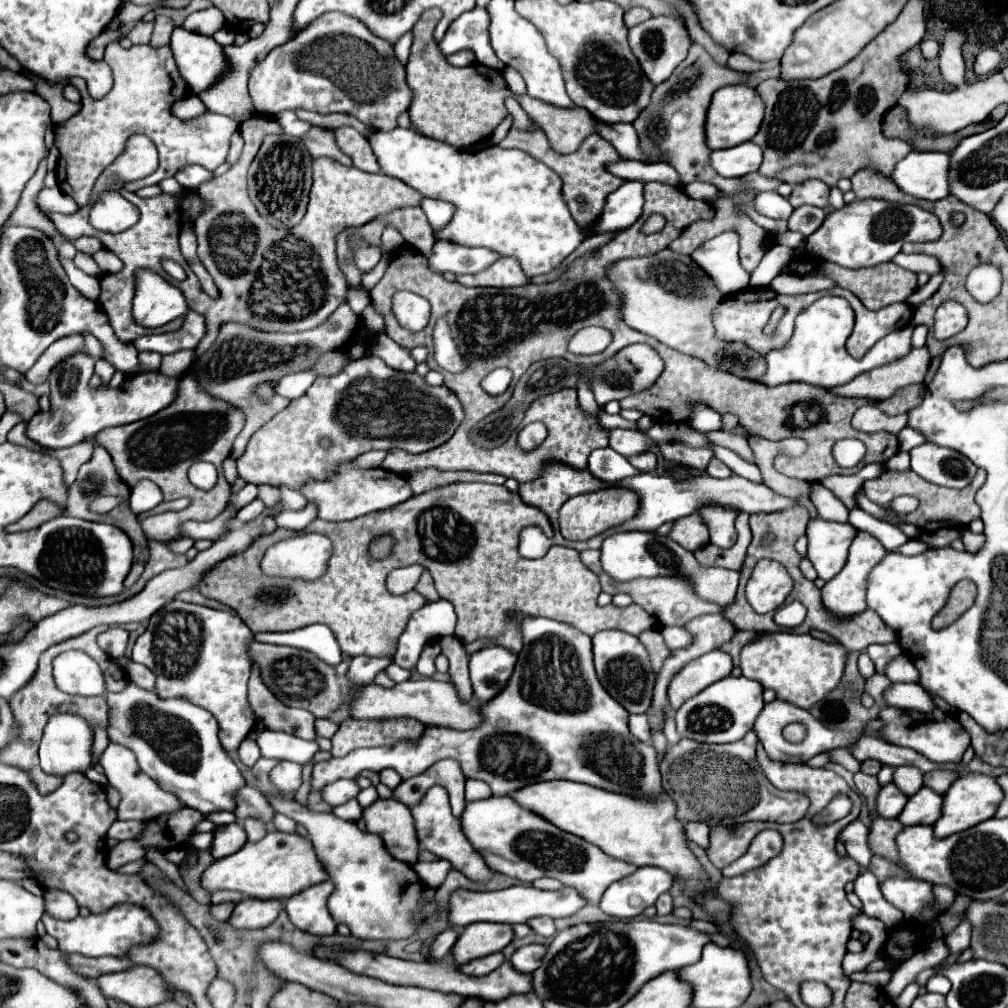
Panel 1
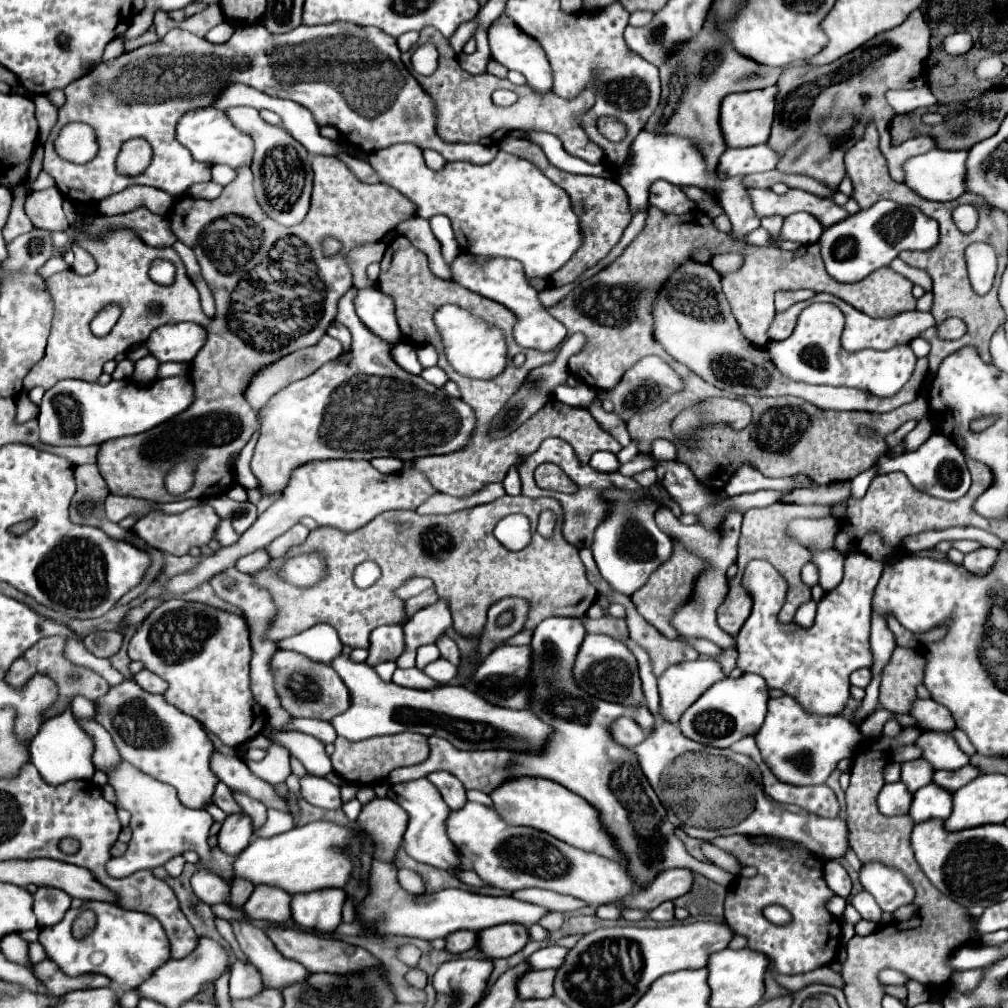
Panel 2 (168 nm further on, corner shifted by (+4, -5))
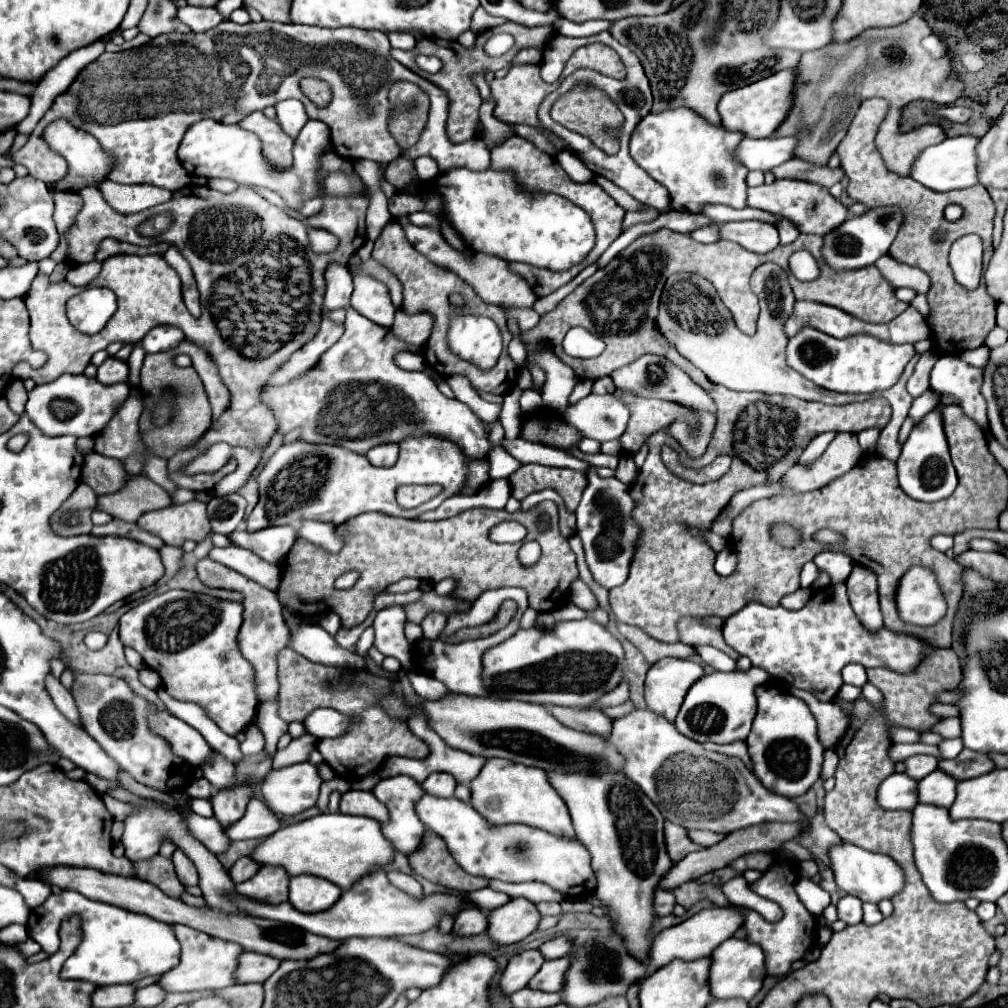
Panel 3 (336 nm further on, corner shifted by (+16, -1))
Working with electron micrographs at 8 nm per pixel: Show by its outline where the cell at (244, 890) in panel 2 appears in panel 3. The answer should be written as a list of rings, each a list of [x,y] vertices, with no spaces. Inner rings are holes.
[[[242,857],[240,861],[236,861],[236,865],[232,865],[232,869],[228,873],[234,883],[240,883],[244,879],[254,877],[258,869],[260,869],[260,863],[256,863],[252,857]]]

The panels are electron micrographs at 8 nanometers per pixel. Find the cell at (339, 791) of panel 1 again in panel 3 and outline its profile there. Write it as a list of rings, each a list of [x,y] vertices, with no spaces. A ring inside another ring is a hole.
[[[310,761],[270,769],[262,781],[262,799],[274,815],[296,815],[316,805],[322,777]]]

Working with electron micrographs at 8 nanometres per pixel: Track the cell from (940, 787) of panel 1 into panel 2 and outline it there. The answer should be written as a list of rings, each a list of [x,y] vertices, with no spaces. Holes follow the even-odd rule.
[[[966,765],[958,771],[936,771],[932,777],[932,783],[936,783],[938,787],[944,787],[946,791],[954,793],[956,789],[960,789],[962,785],[966,785],[968,781],[972,781],[974,777],[978,777],[980,771],[972,765]]]

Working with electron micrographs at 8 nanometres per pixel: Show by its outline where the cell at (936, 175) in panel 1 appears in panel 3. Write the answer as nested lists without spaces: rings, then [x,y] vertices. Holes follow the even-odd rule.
[[[964,135],[946,139],[940,145],[932,145],[924,153],[920,153],[920,157],[914,161],[910,175],[932,191],[952,191],[972,187],[978,183],[978,157],[976,157],[978,143],[980,143],[978,137]]]

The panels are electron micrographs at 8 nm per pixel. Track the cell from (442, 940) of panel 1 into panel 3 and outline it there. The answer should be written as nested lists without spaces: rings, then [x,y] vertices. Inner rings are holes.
[[[466,907],[464,913],[458,913],[454,923],[456,935],[478,935],[488,929],[488,913],[478,907]]]

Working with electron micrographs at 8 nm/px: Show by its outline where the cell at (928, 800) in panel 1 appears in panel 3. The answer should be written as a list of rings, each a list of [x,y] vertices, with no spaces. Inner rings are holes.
[[[936,769],[918,783],[920,803],[950,807],[954,803],[954,799],[956,799],[956,785],[958,785],[956,779],[952,779],[944,771]]]

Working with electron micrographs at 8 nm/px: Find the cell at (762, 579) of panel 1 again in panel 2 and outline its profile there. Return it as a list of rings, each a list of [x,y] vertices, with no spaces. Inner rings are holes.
[[[850,553],[844,561],[844,579],[842,583],[828,591],[820,601],[818,601],[818,613],[816,613],[816,623],[810,629],[802,629],[798,625],[782,625],[778,623],[776,615],[782,609],[788,585],[786,579],[768,563],[768,561],[750,561],[742,585],[752,597],[752,613],[746,619],[744,627],[740,629],[736,637],[736,647],[738,647],[738,667],[744,673],[756,673],[764,677],[766,685],[770,689],[780,689],[786,695],[794,697],[800,707],[806,713],[812,715],[838,715],[840,709],[844,709],[846,699],[848,699],[848,677],[852,671],[860,667],[870,667],[872,665],[872,651],[870,651],[870,617],[872,617],[872,593],[882,575],[882,563],[874,561],[872,557],[866,557],[864,553]]]

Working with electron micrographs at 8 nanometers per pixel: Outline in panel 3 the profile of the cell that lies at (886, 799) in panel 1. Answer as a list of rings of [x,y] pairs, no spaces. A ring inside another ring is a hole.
[[[894,773],[882,781],[878,801],[884,809],[914,809],[918,805],[918,781],[906,773]]]

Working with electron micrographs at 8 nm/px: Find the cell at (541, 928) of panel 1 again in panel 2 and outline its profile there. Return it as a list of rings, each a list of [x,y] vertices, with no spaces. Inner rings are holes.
[[[552,911],[552,913],[548,913],[546,917],[540,919],[540,925],[542,925],[548,933],[552,933],[552,931],[556,931],[556,929],[562,925],[562,921],[564,921],[564,915],[558,913],[558,911]]]

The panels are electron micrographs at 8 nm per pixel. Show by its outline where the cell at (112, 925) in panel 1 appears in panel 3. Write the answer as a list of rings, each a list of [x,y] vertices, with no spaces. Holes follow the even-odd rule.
[[[64,889],[58,895],[50,895],[40,907],[32,909],[26,923],[28,935],[42,945],[46,953],[56,953],[60,947],[60,925],[68,915],[80,917],[82,943],[76,947],[70,959],[66,959],[60,977],[64,979],[82,979],[98,987],[132,983],[148,975],[160,975],[170,971],[180,961],[180,943],[174,935],[174,927],[160,923],[148,915],[132,913],[108,903],[86,899],[84,895]]]

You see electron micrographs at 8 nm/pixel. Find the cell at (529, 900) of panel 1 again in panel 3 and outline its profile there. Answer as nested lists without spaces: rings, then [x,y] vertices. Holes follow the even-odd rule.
[[[374,871],[360,881],[352,885],[352,889],[344,891],[342,897],[326,911],[320,913],[300,913],[290,905],[290,901],[284,901],[280,905],[270,905],[270,903],[260,903],[250,897],[244,897],[240,893],[232,895],[230,901],[240,909],[240,913],[254,915],[254,917],[264,917],[264,919],[274,919],[274,921],[284,921],[288,925],[296,925],[308,933],[322,935],[334,941],[344,941],[350,937],[404,937],[404,935],[414,935],[422,933],[434,925],[438,925],[440,917],[446,913],[458,913],[468,903],[464,897],[458,895],[430,895],[424,897],[424,901],[412,901],[406,893],[400,893],[388,879],[384,871]]]

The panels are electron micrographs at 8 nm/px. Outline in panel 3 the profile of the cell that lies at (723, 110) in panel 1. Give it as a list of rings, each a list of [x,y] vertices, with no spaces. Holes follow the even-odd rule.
[[[792,67],[774,73],[772,77],[760,79],[748,87],[740,87],[736,91],[726,93],[718,105],[722,125],[732,131],[742,131],[748,137],[770,137],[788,117],[794,105],[794,81],[796,81],[796,69]]]

